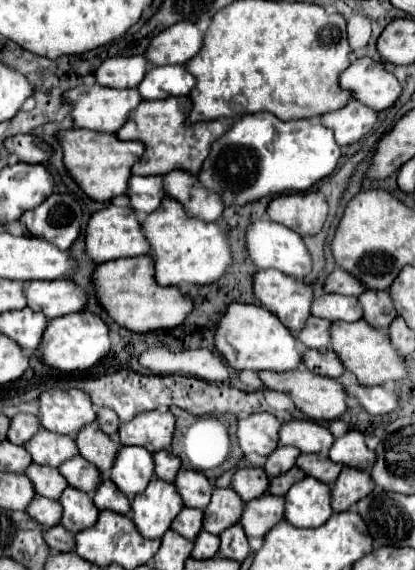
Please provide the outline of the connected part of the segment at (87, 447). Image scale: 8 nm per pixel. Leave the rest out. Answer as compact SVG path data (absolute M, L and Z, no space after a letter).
M96 421L76 435L76 443L78 443L80 455L88 459L92 465L96 465L102 473L108 473L112 469L120 445L112 441Z

